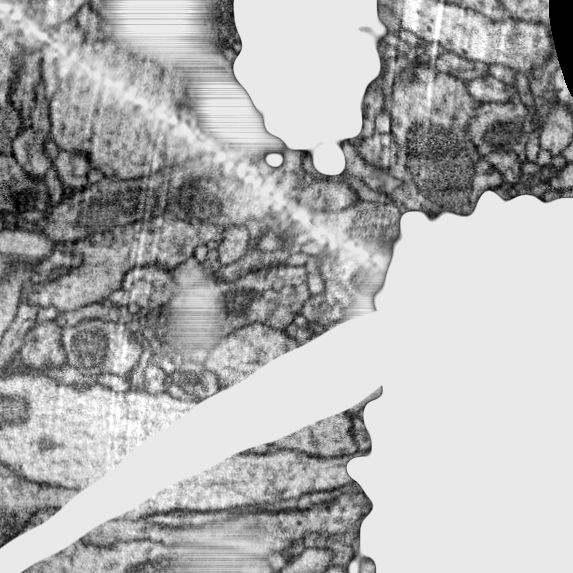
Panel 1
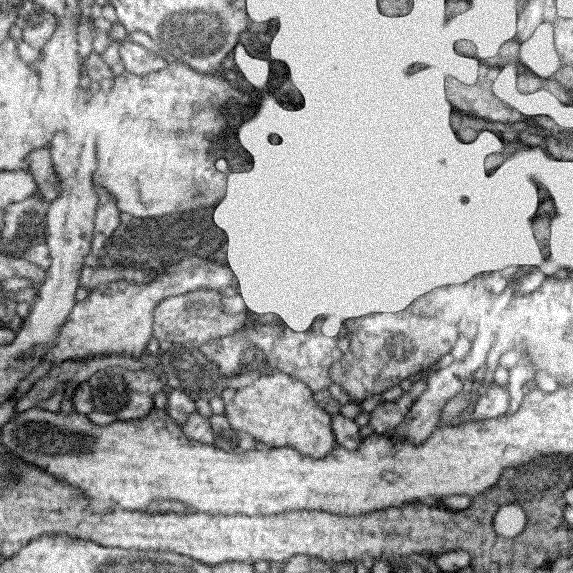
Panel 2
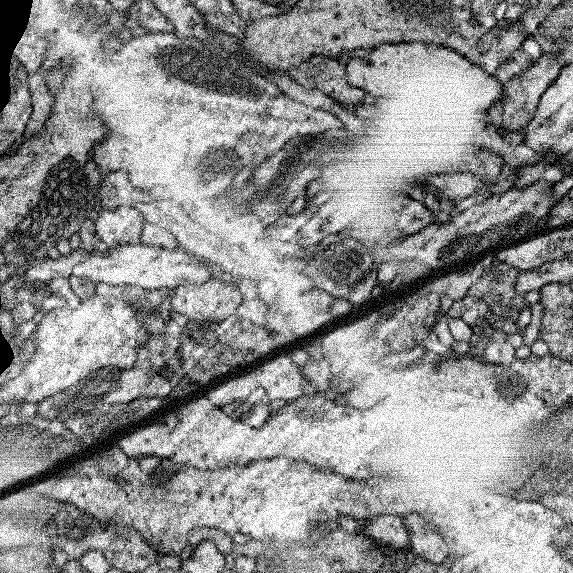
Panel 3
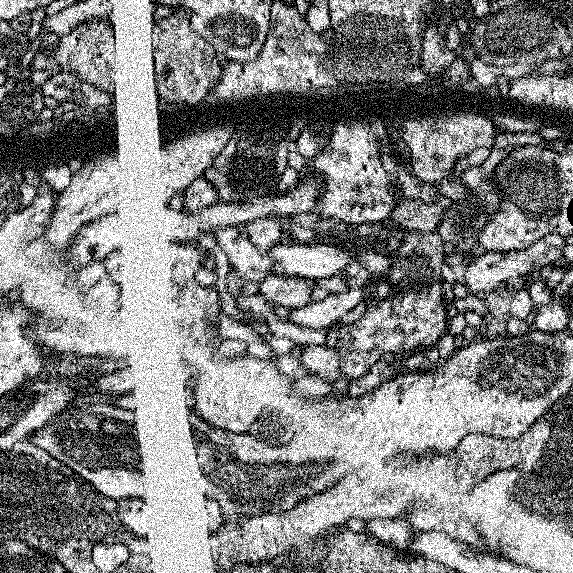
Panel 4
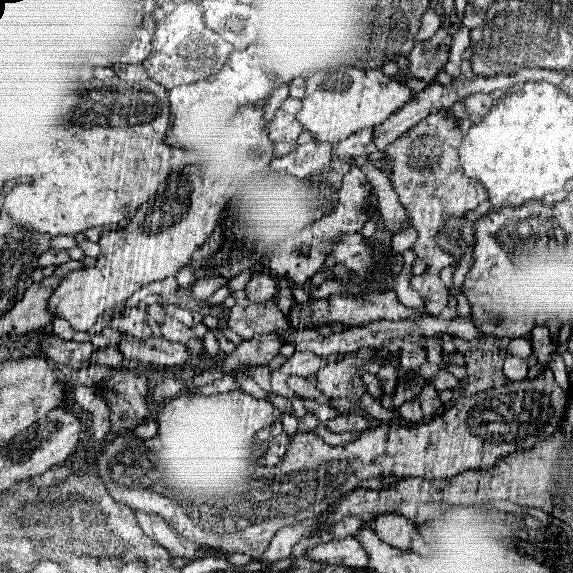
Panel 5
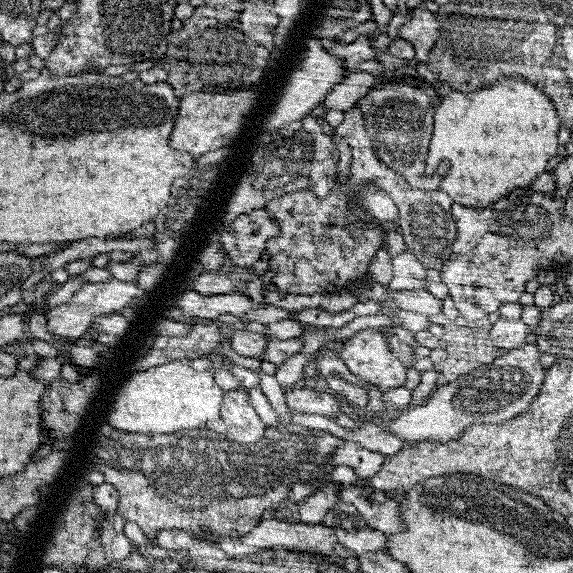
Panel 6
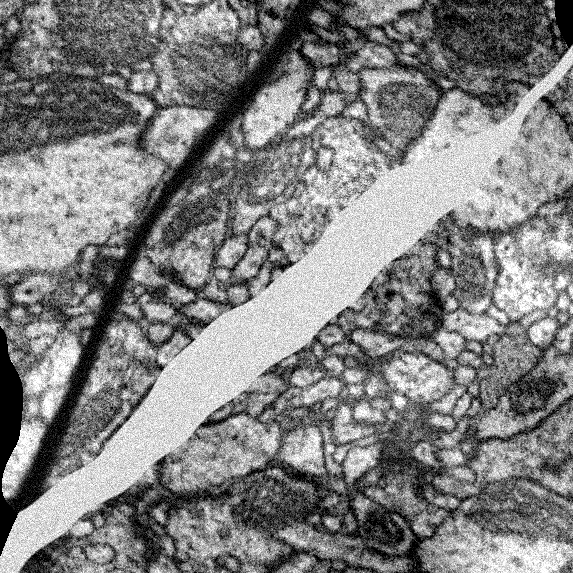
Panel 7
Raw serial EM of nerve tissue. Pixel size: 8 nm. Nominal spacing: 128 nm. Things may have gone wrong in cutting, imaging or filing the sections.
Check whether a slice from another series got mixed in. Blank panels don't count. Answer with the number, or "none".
none

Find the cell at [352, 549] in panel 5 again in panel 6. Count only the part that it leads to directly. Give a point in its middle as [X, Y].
[272, 532]

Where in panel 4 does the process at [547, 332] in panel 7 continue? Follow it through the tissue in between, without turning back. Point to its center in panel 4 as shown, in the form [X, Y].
[515, 327]

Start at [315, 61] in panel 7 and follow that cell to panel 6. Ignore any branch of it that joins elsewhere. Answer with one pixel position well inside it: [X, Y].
[359, 57]

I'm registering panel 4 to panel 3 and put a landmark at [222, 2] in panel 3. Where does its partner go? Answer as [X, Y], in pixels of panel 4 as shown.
[188, 50]

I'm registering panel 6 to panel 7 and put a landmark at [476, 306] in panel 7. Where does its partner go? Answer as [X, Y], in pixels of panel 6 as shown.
[432, 288]

